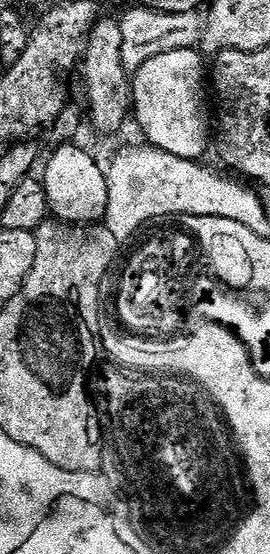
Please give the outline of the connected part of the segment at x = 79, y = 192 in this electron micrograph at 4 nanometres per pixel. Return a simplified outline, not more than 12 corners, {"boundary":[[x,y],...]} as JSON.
{"boundary":[[78,144],[42,175],[49,213],[70,224],[107,217],[107,173]]}

